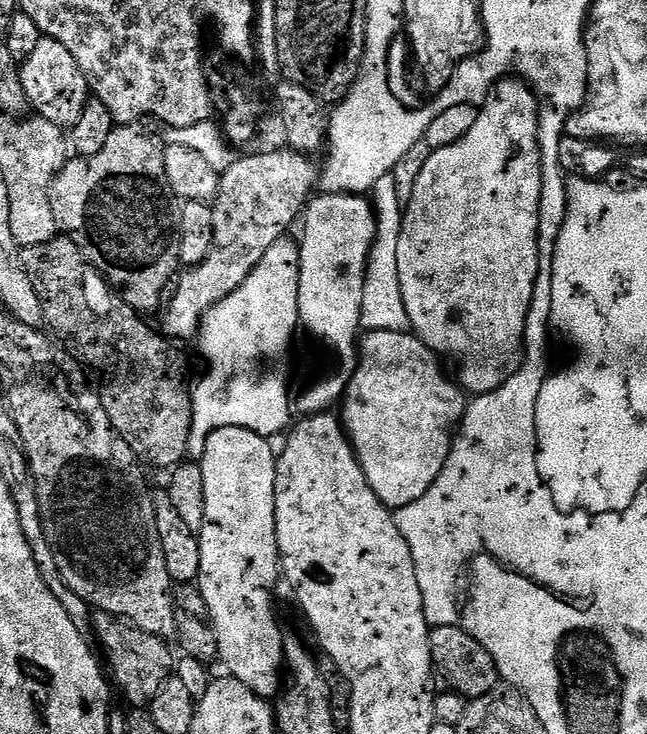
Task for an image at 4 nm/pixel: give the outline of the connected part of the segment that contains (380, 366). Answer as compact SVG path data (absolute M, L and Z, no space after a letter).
M365 331L359 337L359 348L360 365L356 373L351 373L342 397L344 431L352 441L352 448L376 497L390 510L410 506L410 502L418 502L418 498L422 498L422 494L434 486L438 474L442 474L442 466L446 466L453 433L466 411L465 389L444 373L445 365L440 357L411 331Z

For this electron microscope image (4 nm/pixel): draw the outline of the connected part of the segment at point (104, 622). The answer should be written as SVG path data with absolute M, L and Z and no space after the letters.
M96 612L92 618L92 626L95 639L100 639L99 651L102 656L104 651L103 659L110 673L111 683L120 687L120 692L129 700L129 705L151 705L154 694L158 694L158 686L162 686L162 682L174 672L174 655L168 649L169 641L154 634L146 634L146 630L134 627L127 620L119 620L108 612Z

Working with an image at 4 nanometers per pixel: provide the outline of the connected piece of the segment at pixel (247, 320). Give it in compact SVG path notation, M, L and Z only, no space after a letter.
M288 239L274 242L246 282L204 316L198 341L209 372L201 378L200 385L192 388L193 441L202 442L219 428L246 428L262 437L273 438L293 423L294 400L291 395L288 397L284 359L292 335L297 335L300 319L300 246L295 239Z

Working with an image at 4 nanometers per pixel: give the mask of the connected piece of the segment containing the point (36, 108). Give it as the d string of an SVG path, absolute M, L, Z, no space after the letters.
M44 36L32 48L32 53L19 65L22 90L26 90L29 109L35 115L68 130L82 118L82 106L90 98L90 89L82 74L82 66L74 62L74 54L54 38Z

